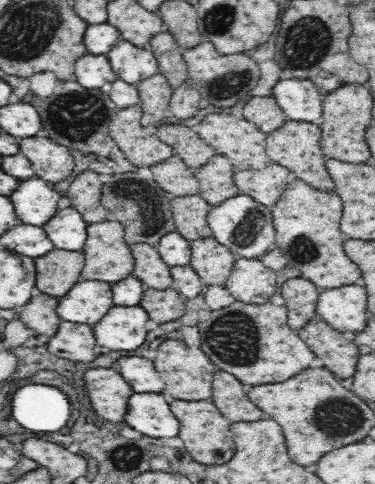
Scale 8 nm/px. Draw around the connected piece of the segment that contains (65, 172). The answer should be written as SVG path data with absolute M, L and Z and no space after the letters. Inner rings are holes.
M41 136L21 138L18 143L21 145L21 154L31 162L35 177L52 185L71 175L75 163L67 147Z

